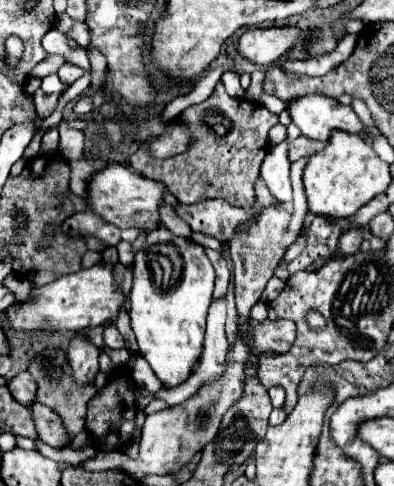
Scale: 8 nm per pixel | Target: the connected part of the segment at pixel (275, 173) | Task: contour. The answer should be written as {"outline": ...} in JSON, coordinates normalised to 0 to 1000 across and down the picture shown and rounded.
{"outline":[[[746,253],[728,259],[728,284],[718,294],[683,305],[673,331],[662,335],[662,368],[708,418],[739,418],[739,368],[734,368],[734,296],[764,278]]]}

